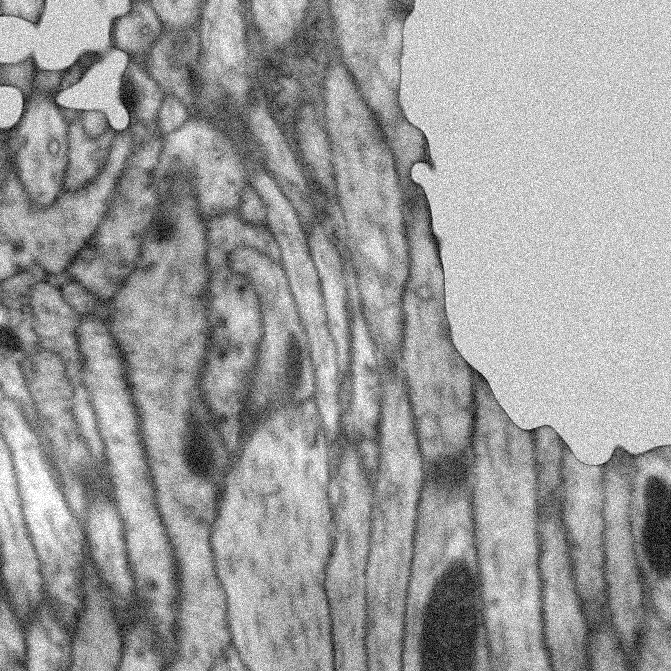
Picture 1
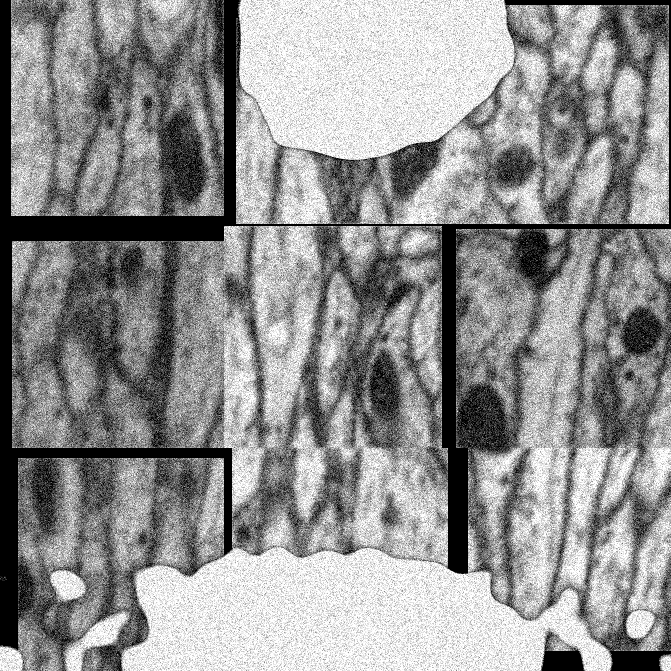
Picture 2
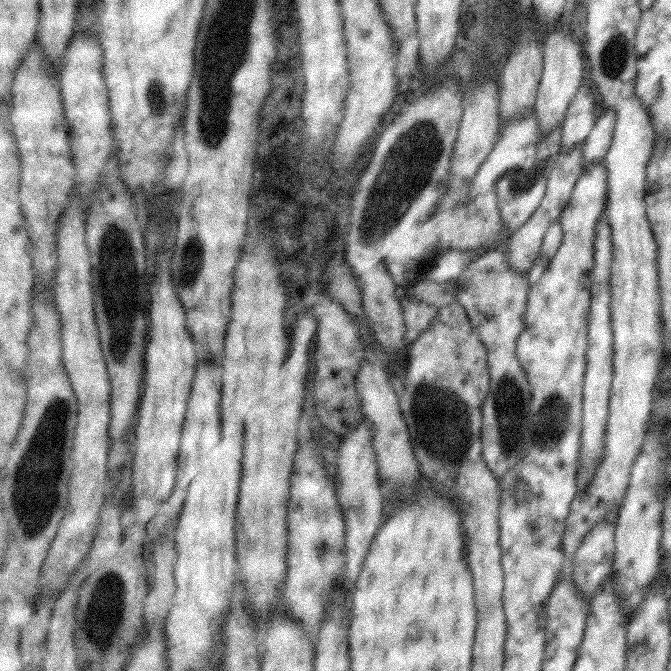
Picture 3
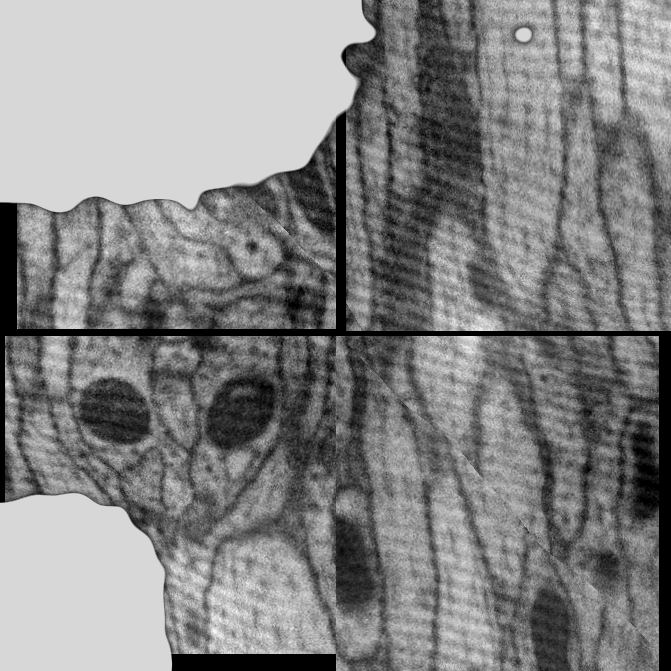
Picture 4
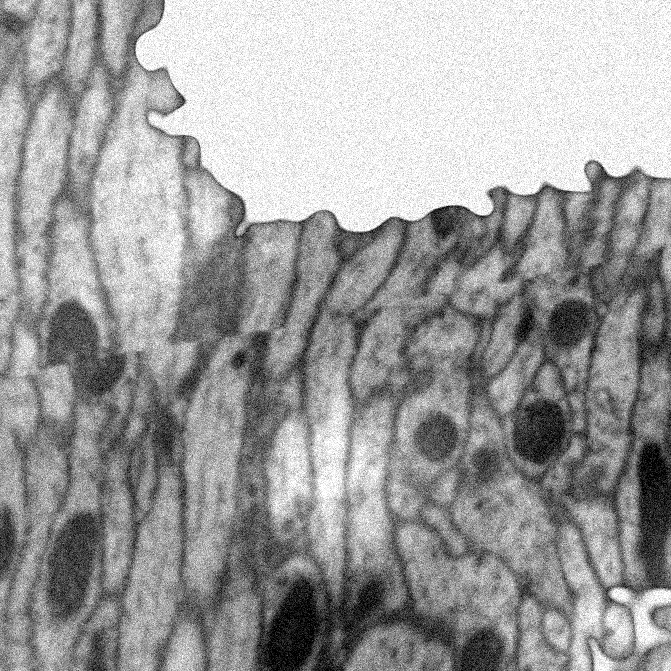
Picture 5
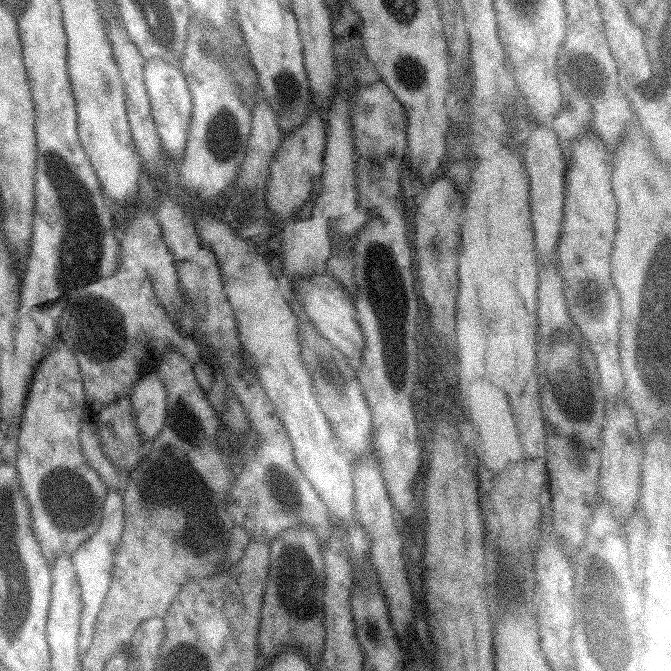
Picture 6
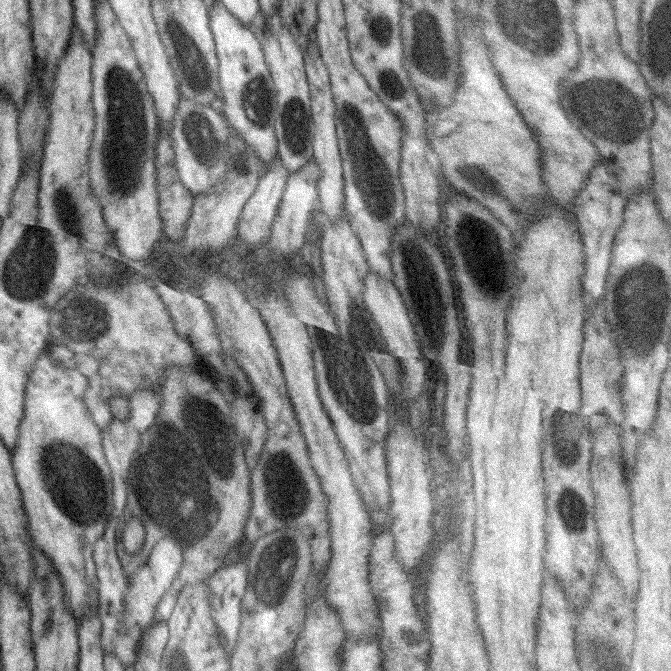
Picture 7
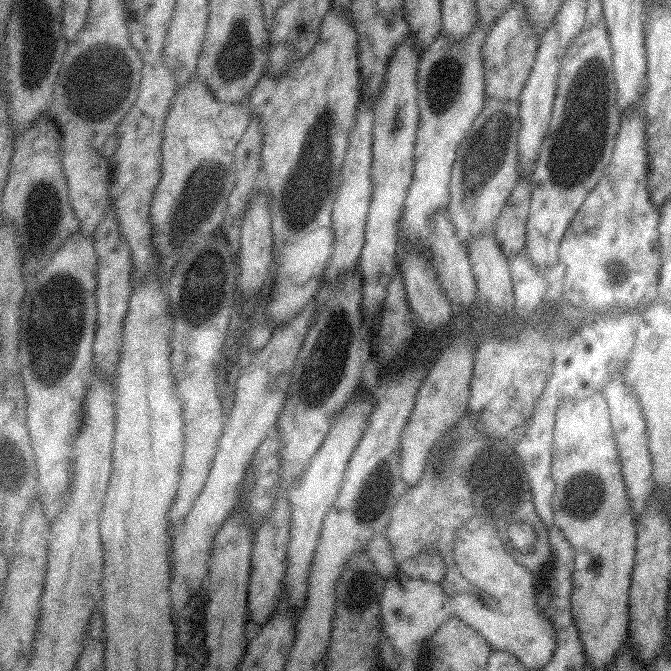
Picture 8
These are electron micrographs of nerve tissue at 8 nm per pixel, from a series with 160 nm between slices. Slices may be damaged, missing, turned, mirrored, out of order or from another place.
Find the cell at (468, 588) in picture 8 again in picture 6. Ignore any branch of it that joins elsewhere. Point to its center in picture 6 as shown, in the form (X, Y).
(174, 527)

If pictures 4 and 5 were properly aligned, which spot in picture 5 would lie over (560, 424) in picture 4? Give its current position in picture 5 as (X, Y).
(135, 403)

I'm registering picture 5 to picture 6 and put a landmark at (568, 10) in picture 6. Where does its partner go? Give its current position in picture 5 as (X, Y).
(97, 40)

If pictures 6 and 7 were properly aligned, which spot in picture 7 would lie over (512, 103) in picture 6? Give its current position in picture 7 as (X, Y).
(516, 124)

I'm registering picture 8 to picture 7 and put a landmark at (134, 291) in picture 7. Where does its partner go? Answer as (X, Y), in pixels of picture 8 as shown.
(513, 298)

